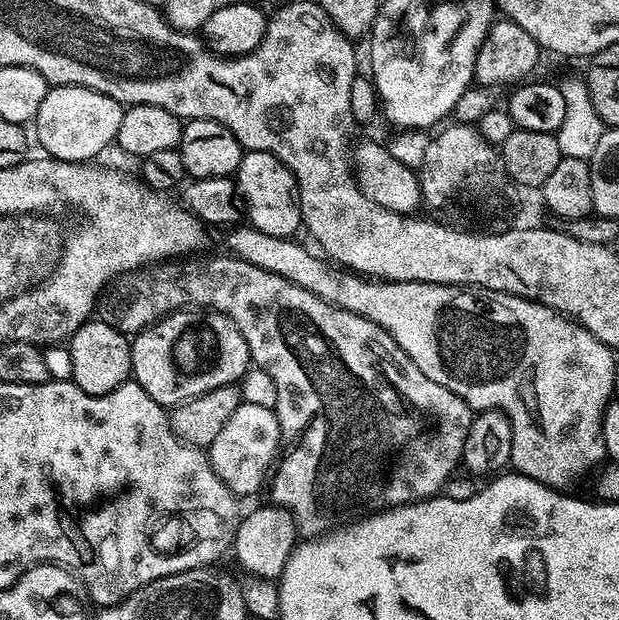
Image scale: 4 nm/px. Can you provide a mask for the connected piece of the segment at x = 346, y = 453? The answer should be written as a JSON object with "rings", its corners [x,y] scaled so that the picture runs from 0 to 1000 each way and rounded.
{"rings":[[[299,413],[289,419],[273,419],[270,423],[254,423],[250,426],[241,426],[225,435],[215,435],[210,442],[197,442],[192,448],[186,450],[170,466],[168,473],[162,476],[158,482],[158,513],[160,518],[170,519],[171,523],[178,523],[178,529],[191,529],[191,535],[197,535],[199,539],[205,539],[208,542],[218,542],[226,537],[228,532],[239,531],[241,526],[250,523],[250,519],[260,519],[262,515],[270,513],[271,508],[284,505],[286,500],[304,500],[309,495],[309,487],[313,492],[323,494],[325,502],[330,503],[347,503],[351,506],[362,506],[367,513],[378,523],[378,529],[384,529],[384,535],[391,535],[391,548],[397,548],[397,555],[401,556],[401,568],[405,577],[405,582],[412,585],[412,589],[423,592],[430,600],[436,600],[436,613],[443,613],[443,626],[449,626],[449,645],[446,647],[446,676],[449,677],[449,690],[452,692],[454,702],[464,703],[465,700],[472,706],[478,706],[485,700],[485,708],[478,713],[478,721],[473,723],[472,727],[467,729],[465,734],[454,737],[451,740],[449,750],[444,753],[443,763],[436,771],[436,784],[439,777],[439,803],[438,808],[449,816],[460,816],[473,831],[478,834],[478,853],[483,856],[486,863],[491,865],[515,865],[519,861],[527,861],[533,855],[541,855],[544,850],[551,847],[553,837],[549,837],[549,829],[569,829],[562,832],[588,832],[596,826],[612,826],[616,823],[625,823],[628,819],[638,819],[641,816],[658,816],[661,810],[682,810],[687,803],[695,803],[712,795],[711,790],[717,784],[717,776],[722,774],[724,769],[729,768],[730,763],[735,761],[737,752],[745,750],[746,740],[750,737],[750,718],[753,716],[753,703],[759,697],[759,684],[763,682],[766,673],[766,663],[748,645],[740,640],[733,632],[727,632],[721,627],[714,619],[708,619],[706,616],[696,618],[690,626],[693,629],[683,629],[682,624],[672,623],[667,629],[645,629],[643,624],[638,623],[637,618],[632,616],[630,611],[620,605],[620,571],[633,571],[641,569],[643,560],[640,553],[635,550],[632,540],[625,537],[619,531],[619,527],[612,526],[607,519],[599,519],[596,513],[588,513],[583,506],[574,506],[565,500],[557,500],[553,494],[541,494],[540,490],[528,487],[527,484],[520,484],[514,479],[507,471],[501,471],[494,465],[488,465],[481,458],[475,458],[468,452],[457,448],[456,445],[444,442],[443,439],[430,439],[423,432],[417,432],[410,426],[404,426],[397,419],[391,419],[389,416],[380,413],[367,413],[368,416],[323,416],[325,413]]]}

